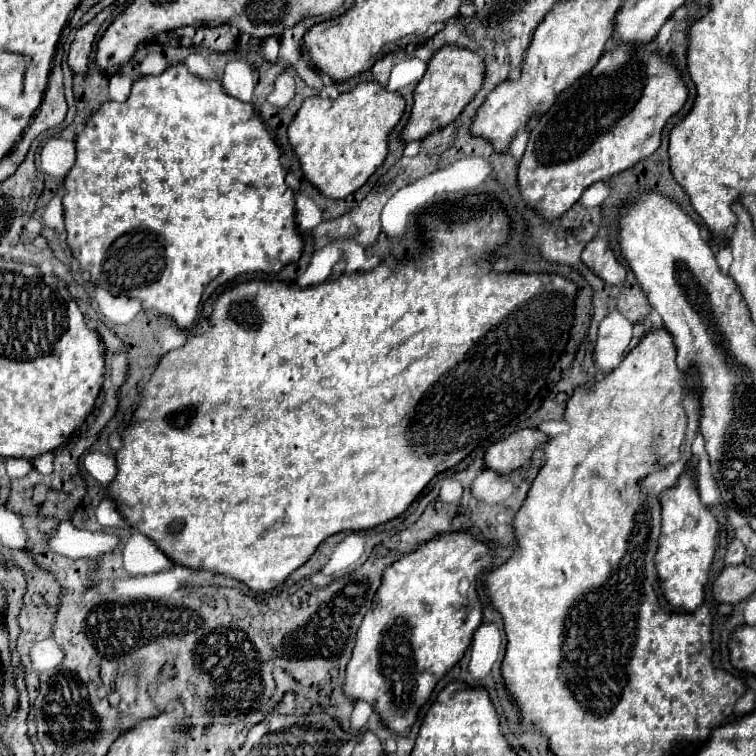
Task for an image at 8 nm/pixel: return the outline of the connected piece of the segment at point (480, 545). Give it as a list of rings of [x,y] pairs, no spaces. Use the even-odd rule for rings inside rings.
[[[445,532],[423,544],[417,550],[405,554],[383,572],[381,586],[375,594],[373,608],[363,618],[357,632],[353,656],[347,664],[345,694],[353,700],[365,700],[373,704],[381,720],[395,732],[407,734],[413,726],[419,706],[429,700],[431,690],[455,662],[459,662],[471,644],[475,628],[483,620],[483,604],[477,594],[477,578],[493,564],[493,552],[471,532]]]

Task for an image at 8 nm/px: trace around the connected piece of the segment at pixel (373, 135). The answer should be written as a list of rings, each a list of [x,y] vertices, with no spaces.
[[[363,82],[339,98],[307,98],[287,128],[289,144],[305,178],[327,198],[345,198],[359,190],[387,156],[387,138],[399,122],[405,102],[377,82]]]

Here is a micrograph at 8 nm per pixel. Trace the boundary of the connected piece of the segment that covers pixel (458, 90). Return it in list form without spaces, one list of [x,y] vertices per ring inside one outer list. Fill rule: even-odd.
[[[443,46],[439,52],[435,52],[435,56],[429,60],[425,76],[421,78],[421,82],[413,92],[413,108],[401,132],[401,140],[405,144],[417,142],[427,138],[431,132],[451,124],[467,106],[467,102],[475,96],[475,92],[481,88],[483,74],[485,74],[483,60],[471,50],[457,46]]]

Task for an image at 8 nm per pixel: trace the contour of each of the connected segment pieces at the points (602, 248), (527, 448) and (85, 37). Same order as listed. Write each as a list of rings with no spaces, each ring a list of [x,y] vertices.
[[[597,236],[595,240],[591,240],[591,244],[587,244],[587,248],[583,250],[581,260],[595,272],[595,276],[599,276],[609,286],[619,288],[619,290],[625,286],[627,272],[615,260],[615,256],[613,256],[613,252],[611,252],[605,238]]]
[[[517,430],[511,436],[495,442],[487,448],[483,462],[487,468],[507,474],[517,468],[521,468],[533,454],[535,448],[539,448],[547,436],[541,430]]]
[[[107,8],[107,10],[99,12],[91,22],[87,22],[85,26],[81,26],[77,30],[75,40],[71,42],[69,60],[67,60],[73,72],[79,72],[79,74],[85,74],[87,72],[87,60],[89,60],[89,54],[91,54],[91,46],[93,46],[95,34],[101,28],[101,24],[105,22],[105,18],[111,14],[111,10],[113,8]]]

